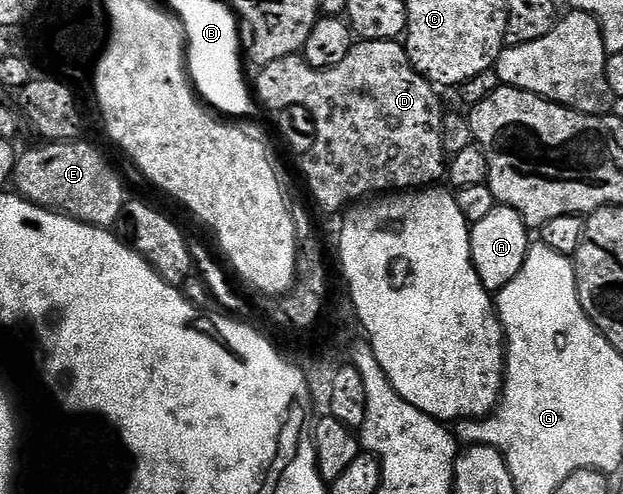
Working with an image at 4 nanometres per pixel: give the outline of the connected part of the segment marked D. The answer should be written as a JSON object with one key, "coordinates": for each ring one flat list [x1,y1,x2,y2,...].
{"coordinates":[[359,41,340,64,327,70,312,68,305,58,295,56,272,60,272,64,261,67,257,74,262,86,290,86,289,101,303,106,316,124,316,144,301,159,302,174,310,185,311,196,324,209,345,211,351,204,371,196,430,188,441,183,438,182,441,178,443,181,448,155,442,139,444,109,438,99,439,91,433,82,416,72,401,41]]}

